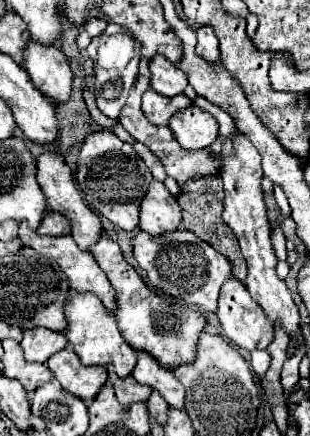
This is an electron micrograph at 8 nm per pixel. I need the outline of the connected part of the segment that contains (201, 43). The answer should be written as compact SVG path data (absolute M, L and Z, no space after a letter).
M204 25L204 27L198 27L196 29L196 35L198 35L198 43L196 43L196 53L214 63L220 59L220 51L218 51L218 39L214 35L214 29L210 25Z

